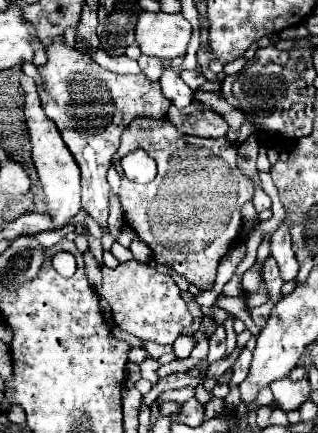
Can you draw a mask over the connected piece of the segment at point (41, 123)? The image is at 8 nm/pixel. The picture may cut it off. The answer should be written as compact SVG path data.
M21 74L21 88L25 92L25 124L27 124L27 134L31 136L31 146L33 146L33 162L39 172L39 180L43 186L43 192L47 196L47 206L49 214L53 216L55 224L65 224L71 220L81 210L81 186L79 186L79 166L75 164L71 152L67 150L55 122L43 114L39 96L37 96L37 84L33 78Z

